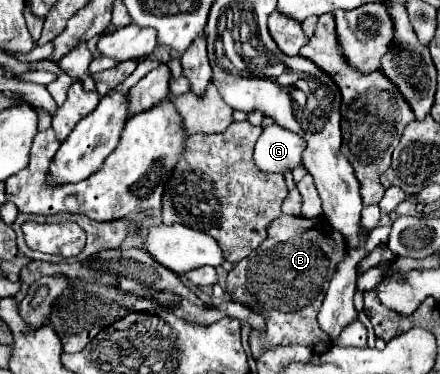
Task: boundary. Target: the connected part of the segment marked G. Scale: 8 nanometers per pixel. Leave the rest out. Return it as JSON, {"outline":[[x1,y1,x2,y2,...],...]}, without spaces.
{"outline":[[276,124,266,126,256,142,254,164,262,172,286,174,302,166,302,154,306,150,306,140,290,130]]}

